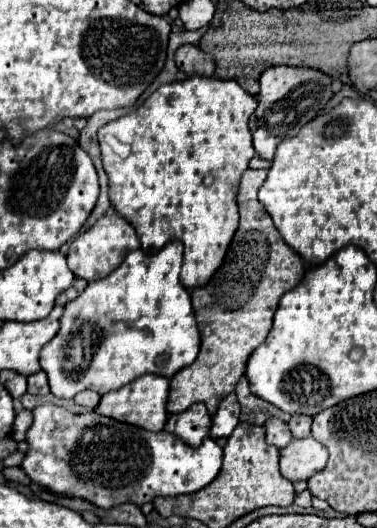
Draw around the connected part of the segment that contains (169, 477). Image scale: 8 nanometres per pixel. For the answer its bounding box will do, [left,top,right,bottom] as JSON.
[19,402,223,510]

